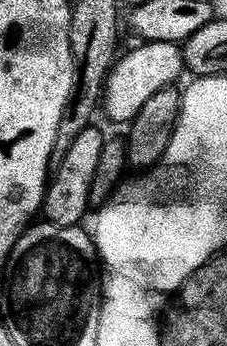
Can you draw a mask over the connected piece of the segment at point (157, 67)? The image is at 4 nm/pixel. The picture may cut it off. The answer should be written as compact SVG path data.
M148 40L135 43L131 52L123 51L114 61L110 75L106 78L106 87L100 101L101 111L116 123L125 125L134 119L134 115L156 94L156 90L169 87L175 83L178 75L183 75L182 50L178 44L172 42L156 42Z

